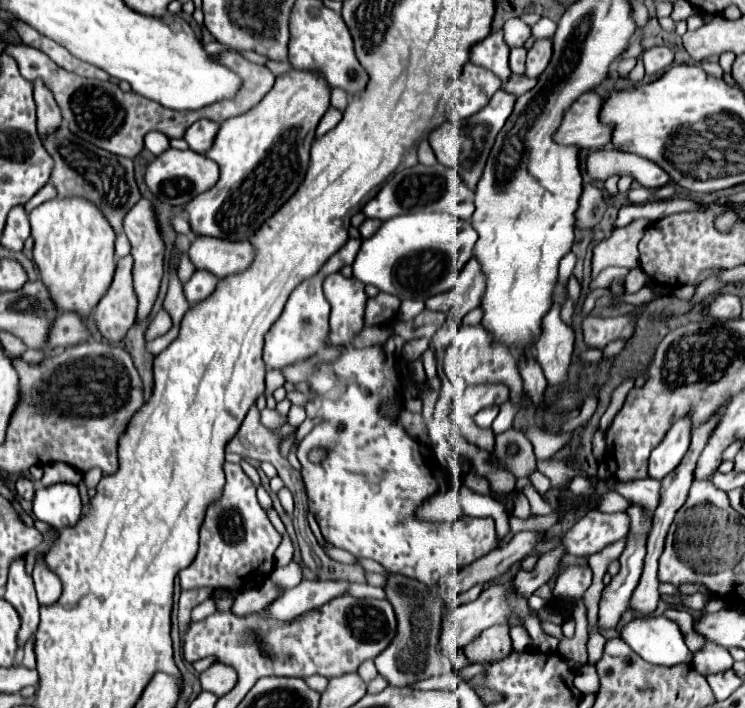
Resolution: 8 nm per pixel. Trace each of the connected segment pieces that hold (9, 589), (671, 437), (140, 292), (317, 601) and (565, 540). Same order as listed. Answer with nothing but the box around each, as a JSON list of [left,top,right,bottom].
[[4,558,40,648],[648,416,692,480],[124,198,166,320],[266,580,348,622],[558,508,630,556]]

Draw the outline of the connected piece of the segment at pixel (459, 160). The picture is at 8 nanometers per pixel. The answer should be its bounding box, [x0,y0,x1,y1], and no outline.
[428,90,516,188]

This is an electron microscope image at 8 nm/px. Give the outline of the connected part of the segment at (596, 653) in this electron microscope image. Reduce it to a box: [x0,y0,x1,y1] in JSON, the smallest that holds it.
[588,632,606,664]

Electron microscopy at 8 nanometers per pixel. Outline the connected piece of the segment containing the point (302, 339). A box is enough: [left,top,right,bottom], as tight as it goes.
[263,238,360,368]

